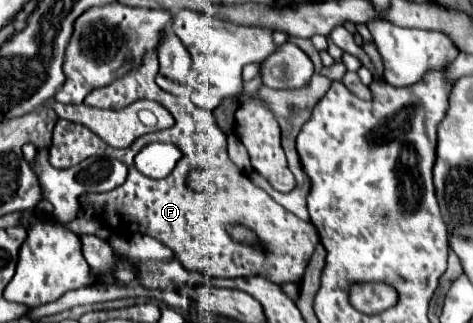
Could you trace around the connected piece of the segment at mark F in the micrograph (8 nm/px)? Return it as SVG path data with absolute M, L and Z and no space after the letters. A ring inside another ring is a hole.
M145 53L143 61L131 69L129 73L125 73L123 77L119 77L117 81L105 85L105 87L97 87L93 89L87 97L85 97L85 105L89 107L99 107L99 109L117 109L117 107L127 107L129 103L137 101L137 99L153 99L163 103L163 107L167 107L171 111L171 115L175 117L175 125L163 131L155 131L155 133L147 133L139 139L133 141L133 145L125 147L125 149L113 149L111 145L107 145L101 137L97 137L89 127L83 127L79 123L71 123L71 121L59 121L59 125L55 123L53 129L53 143L49 147L49 157L51 157L51 165L58 169L67 169L77 165L93 155L107 155L107 157L115 157L119 161L123 161L129 169L129 175L125 179L125 183L109 193L89 193L89 195L81 195L79 203L81 207L87 209L95 209L99 213L99 221L117 221L121 223L123 231L133 231L139 235L151 235L157 241L161 241L163 245L167 245L175 257L179 259L179 263L187 269L187 271L199 271L207 277L265 277L273 283L283 285L283 291L297 301L299 299L299 283L287 283L287 281L299 281L303 277L303 271L315 251L315 245L319 243L319 235L315 237L315 225L309 221L301 221L299 217L295 217L293 213L289 213L285 207L281 207L279 203L275 203L263 189L255 187L249 177L245 176L241 171L237 171L237 167L229 159L227 159L227 139L223 137L223 131L217 129L217 123L213 119L213 115L205 109L199 109L195 103L191 103L187 97L175 97L167 91L163 91L157 83L155 77L159 73L159 59L157 53ZM153 141L171 141L181 153L183 157L177 161L175 169L165 177L165 179L151 179L145 177L143 173L139 173L135 169L133 157L141 151L141 147L153 143ZM193 169L203 169L203 173L209 179L209 189L203 191L193 191L187 185L187 177L189 171ZM227 223L235 223L235 225L243 225L243 227L251 227L251 231L257 235L259 243L249 245L249 243L239 243L235 241L229 231L227 231Z

